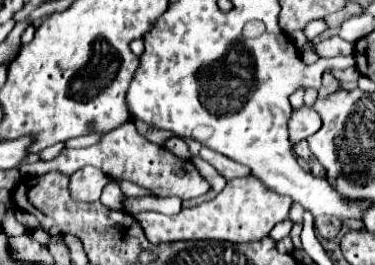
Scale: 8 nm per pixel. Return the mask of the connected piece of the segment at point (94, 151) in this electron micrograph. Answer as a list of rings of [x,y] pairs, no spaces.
[[[133,121],[123,123],[121,127],[113,129],[109,135],[105,135],[101,139],[99,145],[93,145],[87,149],[63,149],[51,161],[35,159],[33,163],[21,165],[21,173],[23,175],[43,175],[49,171],[61,171],[63,175],[71,175],[75,169],[81,169],[85,165],[93,165],[117,179],[129,179],[129,181],[149,189],[155,197],[179,197],[185,201],[185,199],[195,199],[199,195],[205,195],[211,189],[209,183],[199,175],[199,171],[195,169],[193,163],[181,161],[173,153],[147,141],[141,133],[137,133]]]

